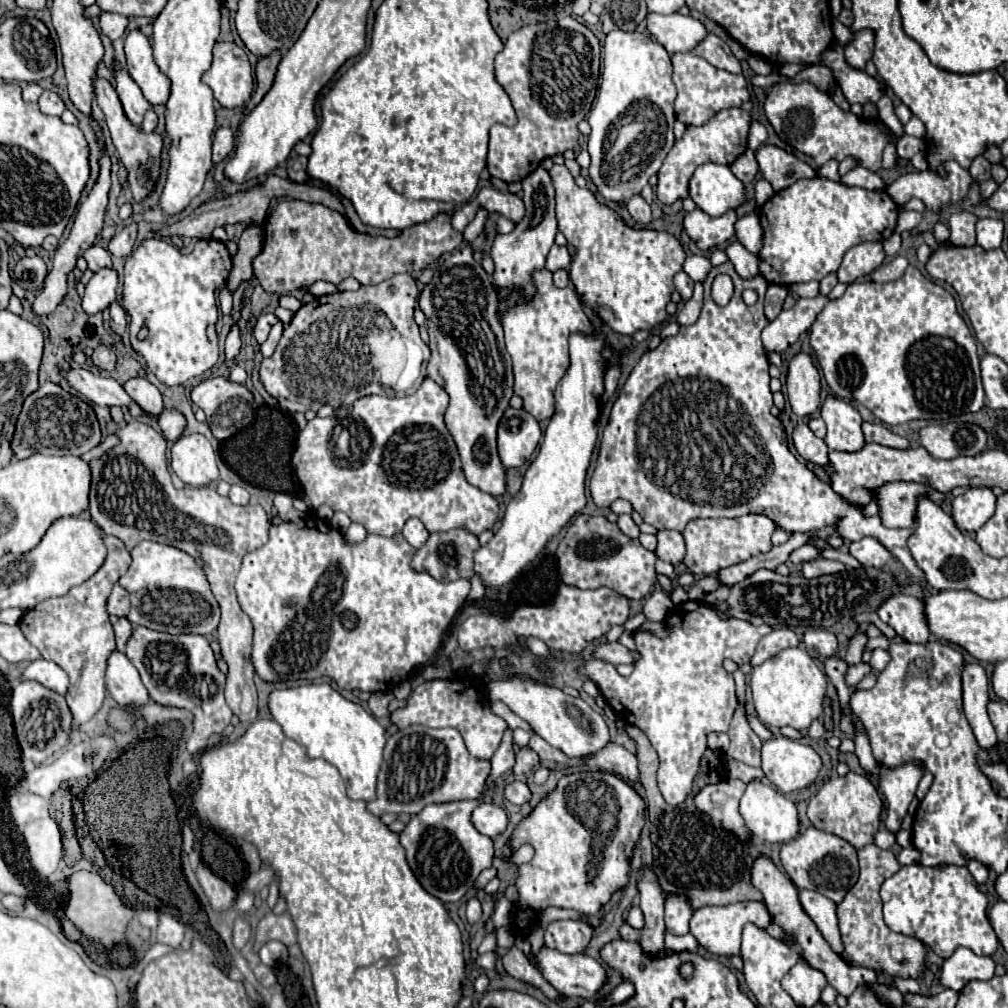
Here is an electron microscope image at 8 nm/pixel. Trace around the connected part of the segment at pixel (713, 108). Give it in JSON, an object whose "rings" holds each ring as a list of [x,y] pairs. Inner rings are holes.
{"rings":[[[693,53],[673,55],[673,83],[677,85],[675,115],[685,125],[705,125],[705,121],[715,117],[721,109],[741,107],[751,99],[749,85],[743,75],[717,69]]]}

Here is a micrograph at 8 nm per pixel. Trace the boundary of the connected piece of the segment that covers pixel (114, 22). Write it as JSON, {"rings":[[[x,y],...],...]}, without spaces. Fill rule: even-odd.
{"rings":[[[101,13],[101,17],[99,17],[99,27],[101,27],[101,31],[103,31],[111,41],[115,41],[115,39],[119,39],[121,35],[125,35],[125,31],[127,31],[127,19],[125,19],[123,15],[119,15],[119,13]]]}

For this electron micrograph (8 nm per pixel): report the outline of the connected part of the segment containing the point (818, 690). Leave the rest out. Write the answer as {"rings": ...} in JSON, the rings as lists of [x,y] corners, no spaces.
{"rings":[[[789,647],[771,657],[751,673],[751,691],[757,717],[767,727],[795,727],[807,729],[823,713],[823,697],[827,689],[827,675],[819,669],[817,661],[803,647]]]}

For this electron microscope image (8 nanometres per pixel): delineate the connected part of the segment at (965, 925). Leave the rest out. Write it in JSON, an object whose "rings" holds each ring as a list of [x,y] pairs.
{"rings":[[[905,865],[893,877],[885,879],[881,885],[881,899],[885,923],[891,931],[917,937],[943,959],[951,957],[957,947],[967,947],[977,955],[993,955],[999,945],[987,917],[989,899],[965,867]]]}

